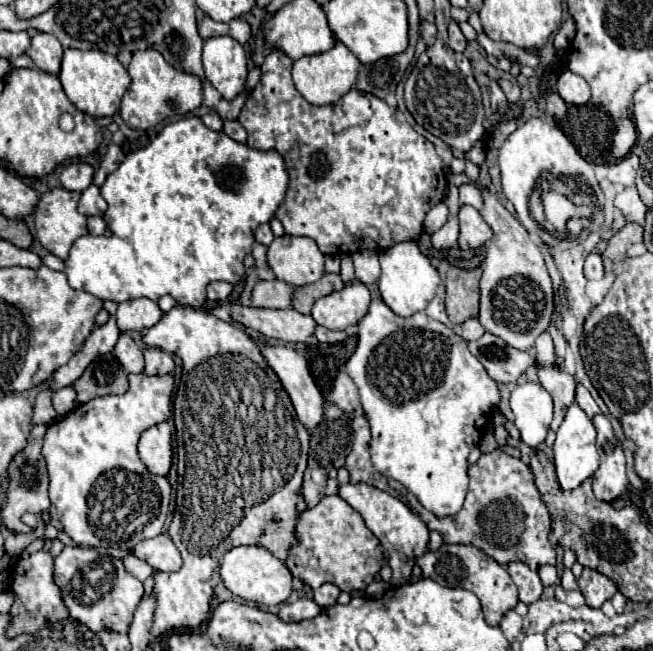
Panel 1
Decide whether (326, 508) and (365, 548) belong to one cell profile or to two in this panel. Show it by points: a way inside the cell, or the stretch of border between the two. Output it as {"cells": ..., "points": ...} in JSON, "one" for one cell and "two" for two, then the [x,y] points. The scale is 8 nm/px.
{"cells":"one","points":[[345,525]]}

